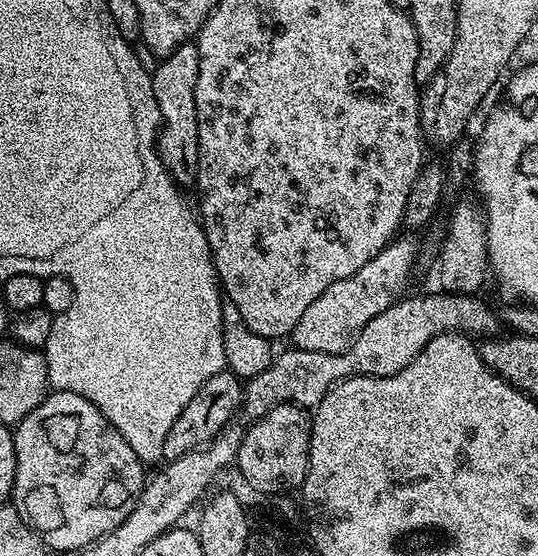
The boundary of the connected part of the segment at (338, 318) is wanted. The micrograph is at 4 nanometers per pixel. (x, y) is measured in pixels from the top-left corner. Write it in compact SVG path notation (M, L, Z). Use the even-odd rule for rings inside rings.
M401 237L386 247L382 247L375 258L365 265L361 265L361 269L357 269L357 273L353 273L348 279L333 281L333 285L329 285L329 289L325 289L325 293L321 293L321 297L317 297L317 301L313 301L313 305L309 305L309 309L305 309L301 321L297 321L297 325L291 331L290 342L295 342L292 344L300 351L316 351L317 353L333 353L334 355L339 351L344 351L354 343L355 338L362 333L365 325L369 324L373 317L384 313L385 309L389 309L400 300L404 292L407 291L405 290L407 278L411 275L411 266L414 263L415 243L413 240Z

